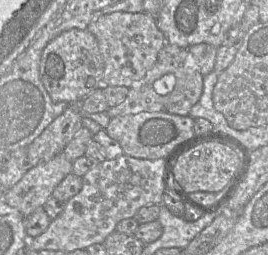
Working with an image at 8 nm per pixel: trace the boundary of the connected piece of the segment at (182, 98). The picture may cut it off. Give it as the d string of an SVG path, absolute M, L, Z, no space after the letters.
M166 44L161 49L154 66L142 80L129 88L125 100L117 106L109 107L105 112L110 118L141 112L165 112L188 116L191 108L201 97L203 78L198 64L187 49Z

